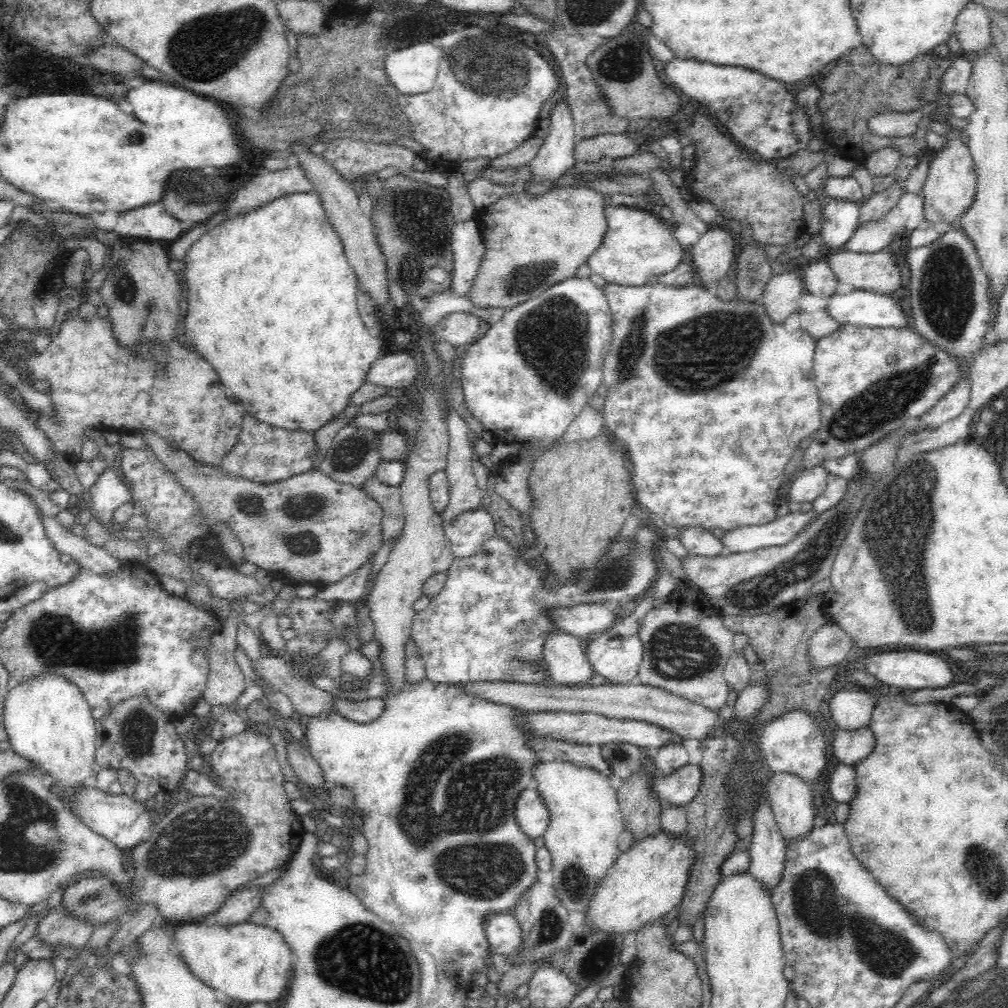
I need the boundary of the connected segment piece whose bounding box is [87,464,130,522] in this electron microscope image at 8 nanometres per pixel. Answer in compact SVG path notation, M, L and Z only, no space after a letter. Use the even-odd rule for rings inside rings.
M112 464L106 466L98 477L96 483L87 490L90 497L88 502L97 519L110 522L112 512L122 503L128 502L130 495Z

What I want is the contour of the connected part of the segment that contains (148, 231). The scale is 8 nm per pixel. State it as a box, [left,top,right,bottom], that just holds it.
[113,202,184,241]

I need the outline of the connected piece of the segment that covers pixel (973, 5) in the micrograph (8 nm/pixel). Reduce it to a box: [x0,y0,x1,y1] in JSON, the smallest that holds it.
[953,2,990,54]

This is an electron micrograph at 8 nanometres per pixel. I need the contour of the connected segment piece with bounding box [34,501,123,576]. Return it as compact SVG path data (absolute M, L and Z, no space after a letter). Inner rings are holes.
M34 501L34 505L42 519L46 536L58 553L69 554L73 561L79 562L81 568L89 568L92 572L104 576L110 572L118 572L116 568L120 568L123 564L115 556L104 551L102 547L89 544L84 537L74 535L56 516L46 515L36 501Z

